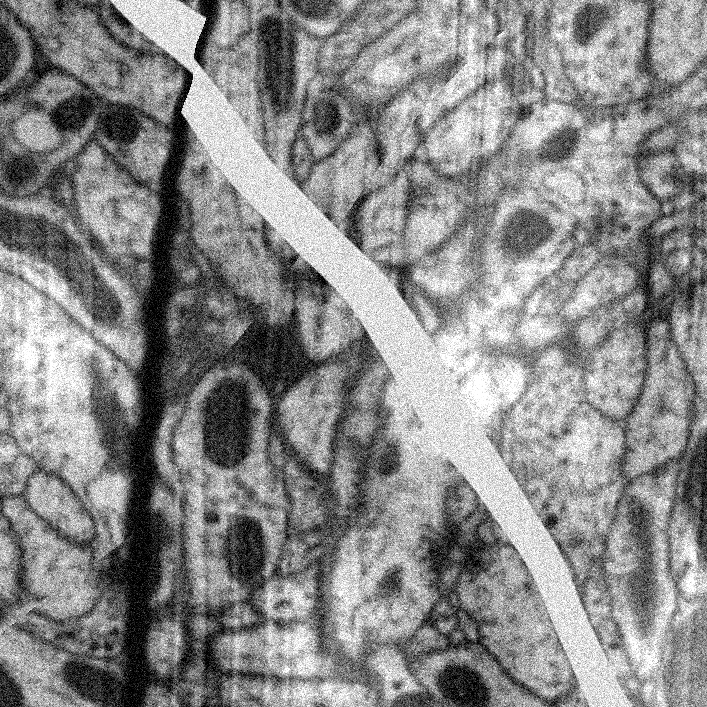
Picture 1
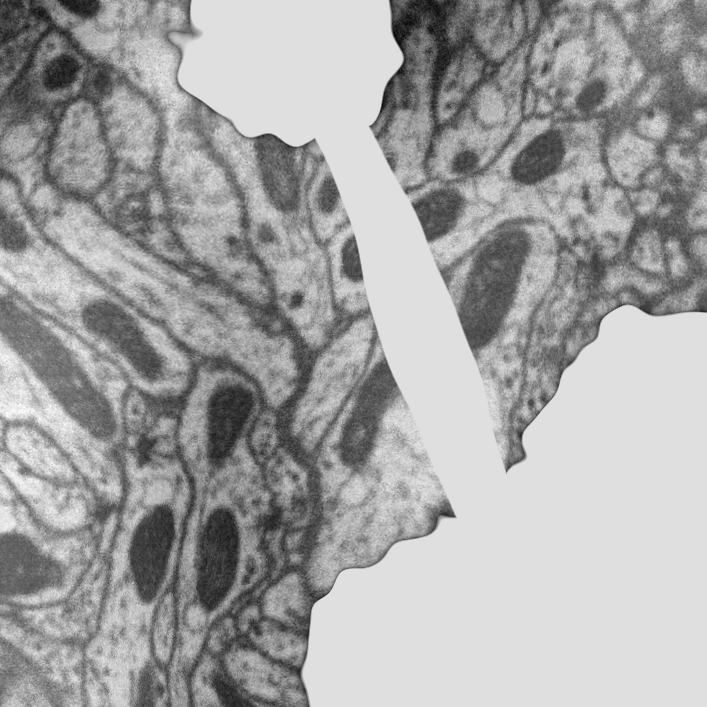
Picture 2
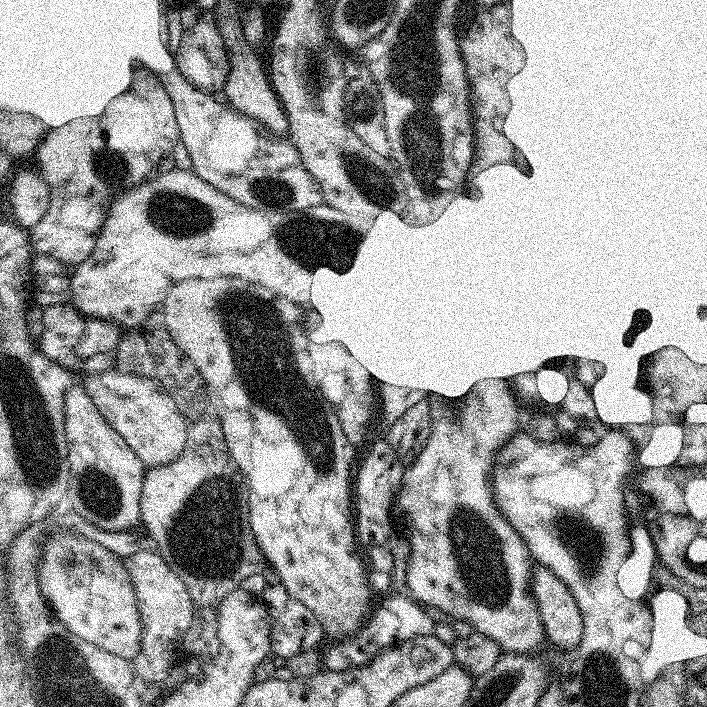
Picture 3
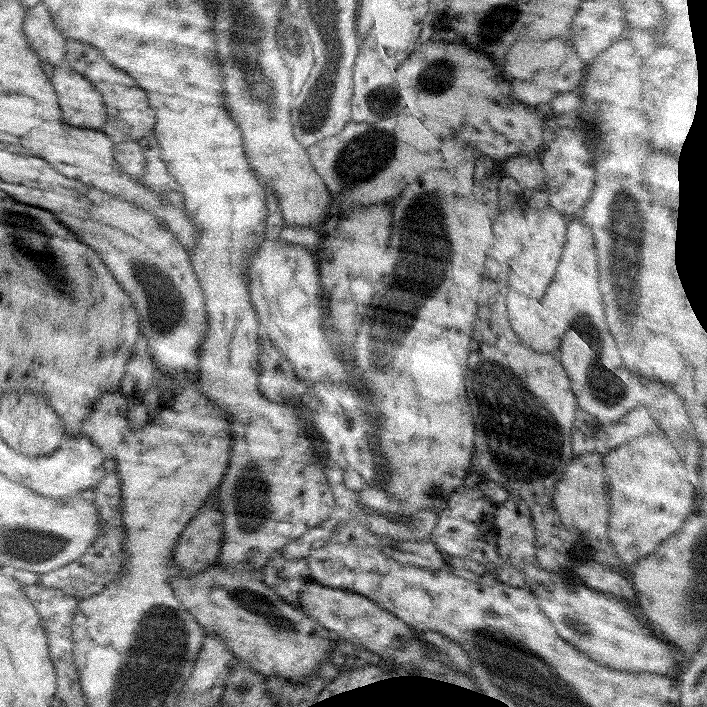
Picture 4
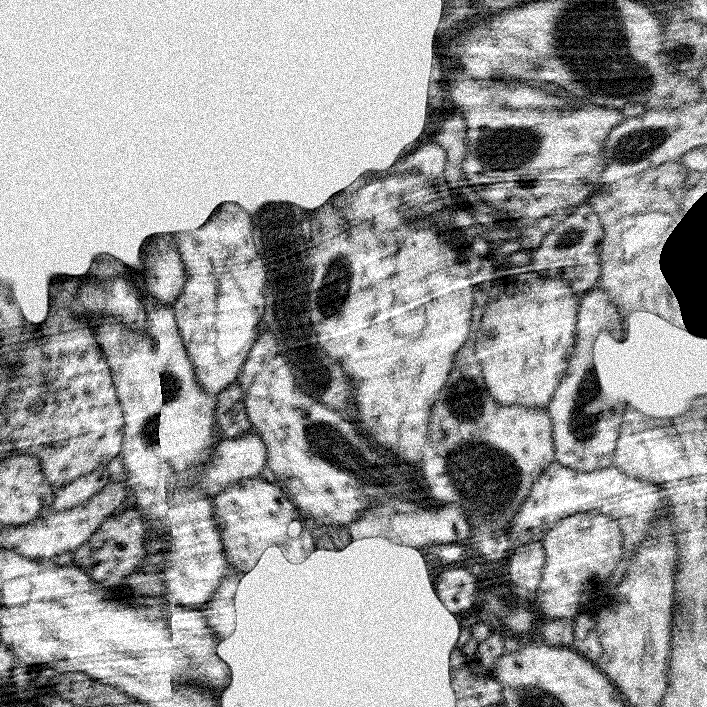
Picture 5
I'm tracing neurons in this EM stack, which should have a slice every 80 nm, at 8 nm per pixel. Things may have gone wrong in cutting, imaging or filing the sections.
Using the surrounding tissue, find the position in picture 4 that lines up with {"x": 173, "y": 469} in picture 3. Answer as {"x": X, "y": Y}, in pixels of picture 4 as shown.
{"x": 530, "y": 361}

